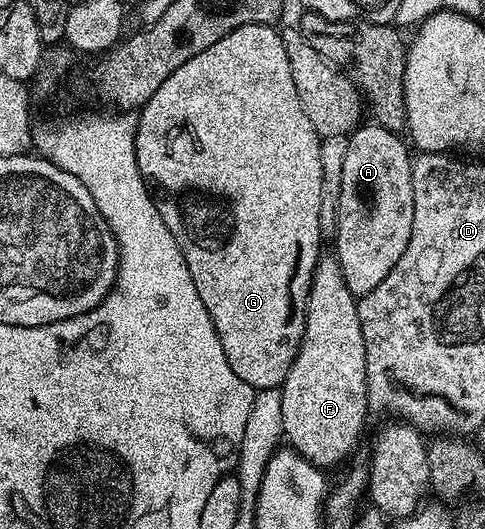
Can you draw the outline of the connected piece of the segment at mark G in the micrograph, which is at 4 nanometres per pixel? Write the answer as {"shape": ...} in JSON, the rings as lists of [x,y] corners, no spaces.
{"shape":[[[257,22],[244,24],[224,40],[212,44],[212,48],[204,48],[204,52],[196,52],[192,60],[184,60],[148,101],[140,107],[134,128],[136,144],[136,162],[146,179],[158,205],[164,224],[168,224],[168,232],[176,236],[176,244],[186,261],[188,272],[192,272],[192,284],[196,284],[196,292],[200,292],[200,300],[204,300],[204,308],[208,308],[208,316],[212,316],[216,336],[220,336],[220,348],[224,348],[224,356],[228,356],[228,364],[232,364],[232,372],[244,380],[255,392],[264,389],[281,387],[282,381],[288,376],[294,358],[304,336],[306,327],[306,305],[310,295],[310,285],[319,254],[324,250],[324,239],[320,228],[320,144],[316,128],[308,121],[304,112],[304,104],[300,104],[300,96],[296,92],[296,84],[292,81],[292,68],[288,68],[288,52],[284,52],[282,35],[273,25]]]}

